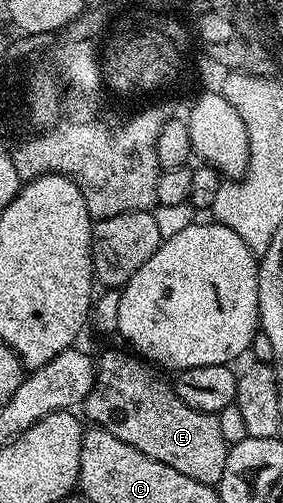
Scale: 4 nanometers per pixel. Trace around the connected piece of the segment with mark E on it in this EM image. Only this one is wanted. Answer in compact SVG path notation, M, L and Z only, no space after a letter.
M112 348L102 353L100 360L98 356L96 385L84 399L83 415L88 415L95 427L134 446L134 450L142 450L142 454L174 466L178 474L186 474L194 482L219 485L230 445L222 438L218 415L186 406L176 396L173 385L169 381L167 384L149 361L131 351L123 351Z

